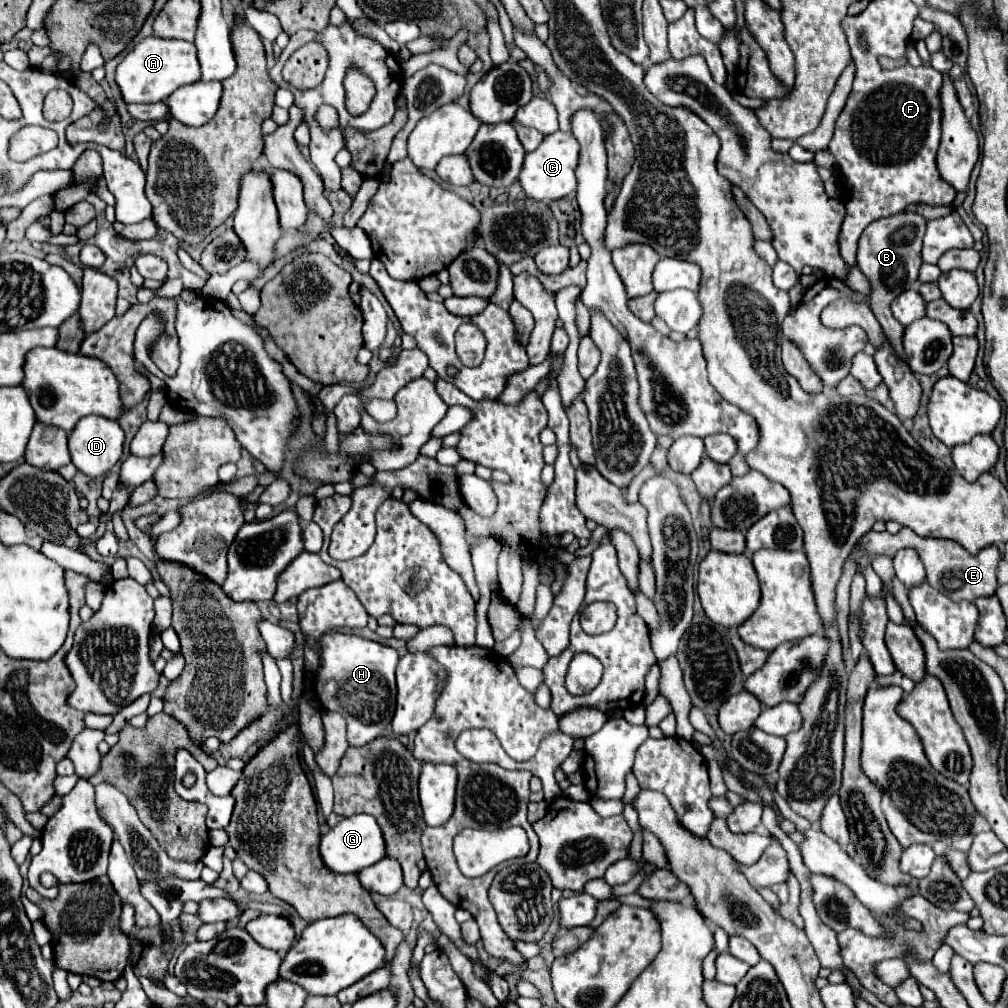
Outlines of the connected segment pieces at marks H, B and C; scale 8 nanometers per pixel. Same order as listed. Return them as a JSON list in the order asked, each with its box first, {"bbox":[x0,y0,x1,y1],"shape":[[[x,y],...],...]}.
[{"bbox":[314,632,400,746],"shape":[[[342,632],[324,634],[320,638],[320,648],[320,666],[314,682],[320,708],[342,712],[348,722],[348,744],[364,746],[378,738],[380,730],[386,730],[392,720],[397,694],[394,670],[400,656],[386,644]]]},{"bbox":[856,212,926,358],"shape":[[[900,212],[888,218],[876,220],[872,226],[868,226],[862,232],[858,240],[858,252],[856,252],[858,268],[864,272],[864,276],[870,280],[870,286],[872,286],[870,308],[900,358],[904,358],[904,352],[902,352],[904,326],[900,326],[900,322],[892,318],[890,302],[904,290],[912,288],[912,284],[918,280],[918,272],[922,266],[920,250],[922,250],[924,230],[926,230],[926,220],[922,216],[912,214],[912,212]]]},{"bbox":[518,130,580,204],"shape":[[[558,130],[550,136],[546,136],[544,142],[534,152],[528,152],[524,158],[520,176],[518,176],[518,182],[522,184],[526,198],[548,204],[552,200],[560,200],[560,198],[568,196],[570,192],[574,192],[576,190],[574,170],[578,164],[578,148],[580,148],[580,144],[572,136],[572,132]]]}]

